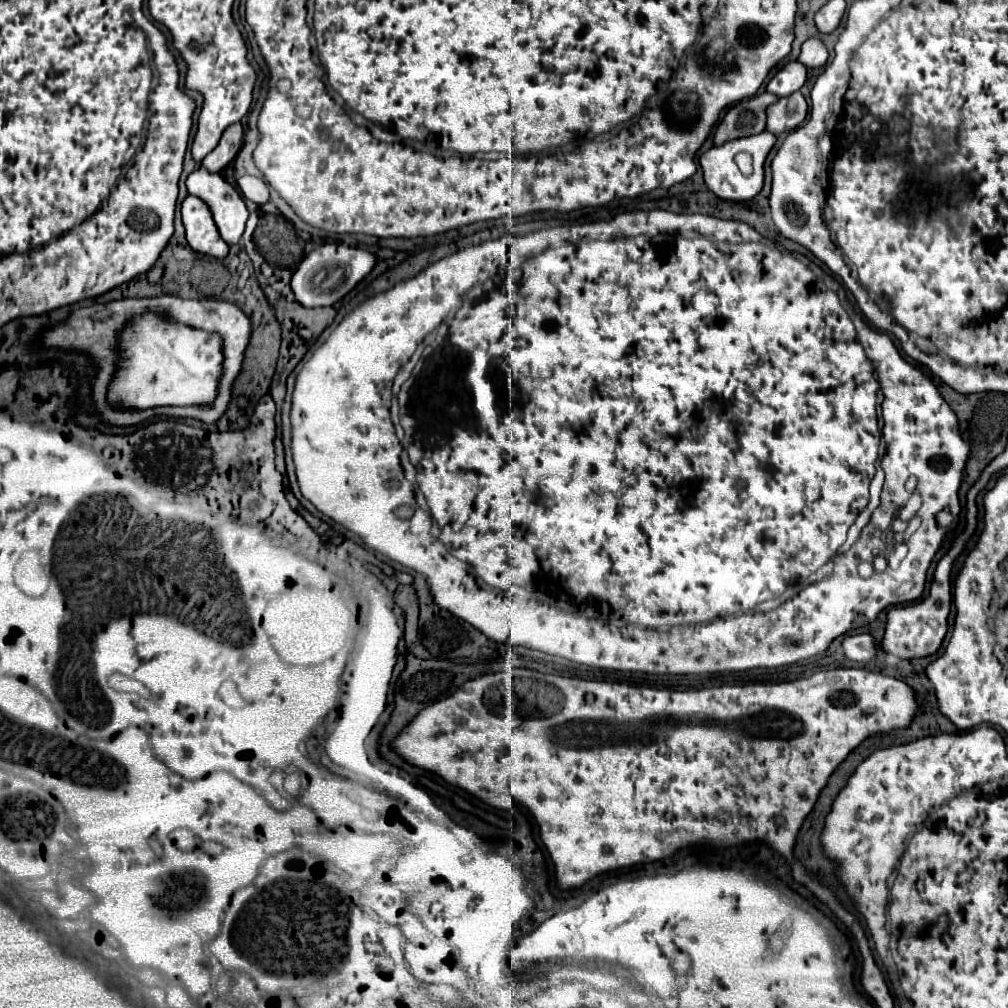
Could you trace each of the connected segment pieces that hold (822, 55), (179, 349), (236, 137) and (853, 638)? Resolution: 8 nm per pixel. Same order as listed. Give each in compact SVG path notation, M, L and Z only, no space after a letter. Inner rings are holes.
M809 38L803 42L801 46L801 56L799 60L807 66L807 68L819 68L827 62L827 48L823 44L821 38Z
M137 316L121 334L121 362L109 386L109 402L119 408L211 404L221 378L221 340L163 316Z
M237 122L237 124L229 126L223 132L219 144L215 146L213 152L209 152L203 158L201 166L207 168L209 172L219 172L221 168L225 168L237 156L237 152L241 150L241 146L243 146L243 126Z
M851 634L843 638L843 652L853 662L869 662L875 656L875 642L869 634Z

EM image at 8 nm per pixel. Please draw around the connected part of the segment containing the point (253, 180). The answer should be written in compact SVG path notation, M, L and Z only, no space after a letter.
M241 176L241 178L237 180L237 184L239 184L243 196L249 198L251 202L255 202L255 204L259 204L259 206L265 204L265 202L269 202L267 184L265 184L261 178L257 178L257 176Z

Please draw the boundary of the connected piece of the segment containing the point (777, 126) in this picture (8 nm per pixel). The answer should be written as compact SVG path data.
M795 92L787 98L779 98L771 108L767 108L767 130L781 134L797 128L807 116L807 102L801 92Z

